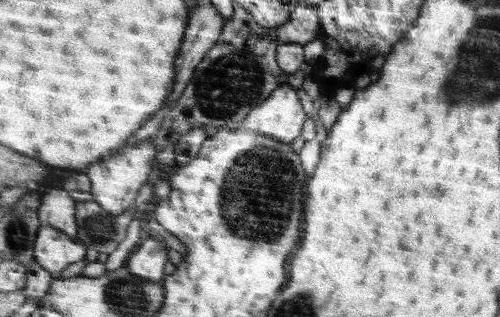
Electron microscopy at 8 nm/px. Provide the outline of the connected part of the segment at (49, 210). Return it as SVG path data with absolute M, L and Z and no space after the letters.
M54 189L46 193L41 199L38 208L39 222L42 225L51 225L64 232L68 237L78 241L76 223L74 223L74 199L68 197L68 192Z

